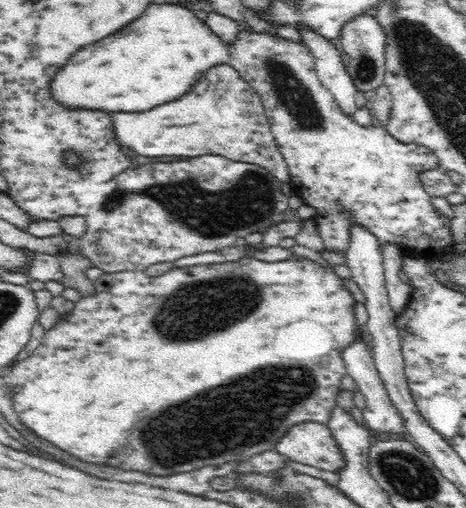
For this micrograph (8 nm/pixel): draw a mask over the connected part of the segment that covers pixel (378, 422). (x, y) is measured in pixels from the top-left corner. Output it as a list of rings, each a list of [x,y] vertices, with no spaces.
[[[360,339],[354,340],[348,346],[342,347],[338,356],[345,363],[345,370],[348,371],[348,375],[352,377],[365,396],[366,407],[361,409],[362,416],[366,421],[364,426],[376,430],[376,432],[398,434],[398,436],[403,437],[405,433],[404,425],[401,424],[401,418],[397,416],[396,409],[393,408],[392,404],[389,404],[388,396],[385,396],[384,383],[380,380],[380,373],[376,372],[376,364],[373,362],[370,347]]]

